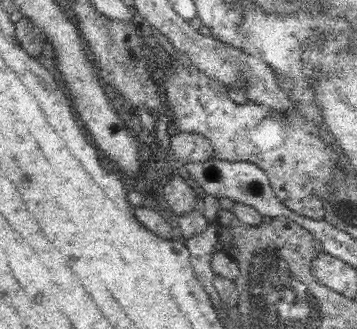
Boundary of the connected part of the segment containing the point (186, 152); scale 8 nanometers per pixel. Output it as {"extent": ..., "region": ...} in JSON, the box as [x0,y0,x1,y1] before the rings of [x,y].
{"extent":[169,133,213,163],"region":[[[176,133],[170,136],[169,150],[182,163],[202,162],[213,157],[210,140],[198,133]]]}

